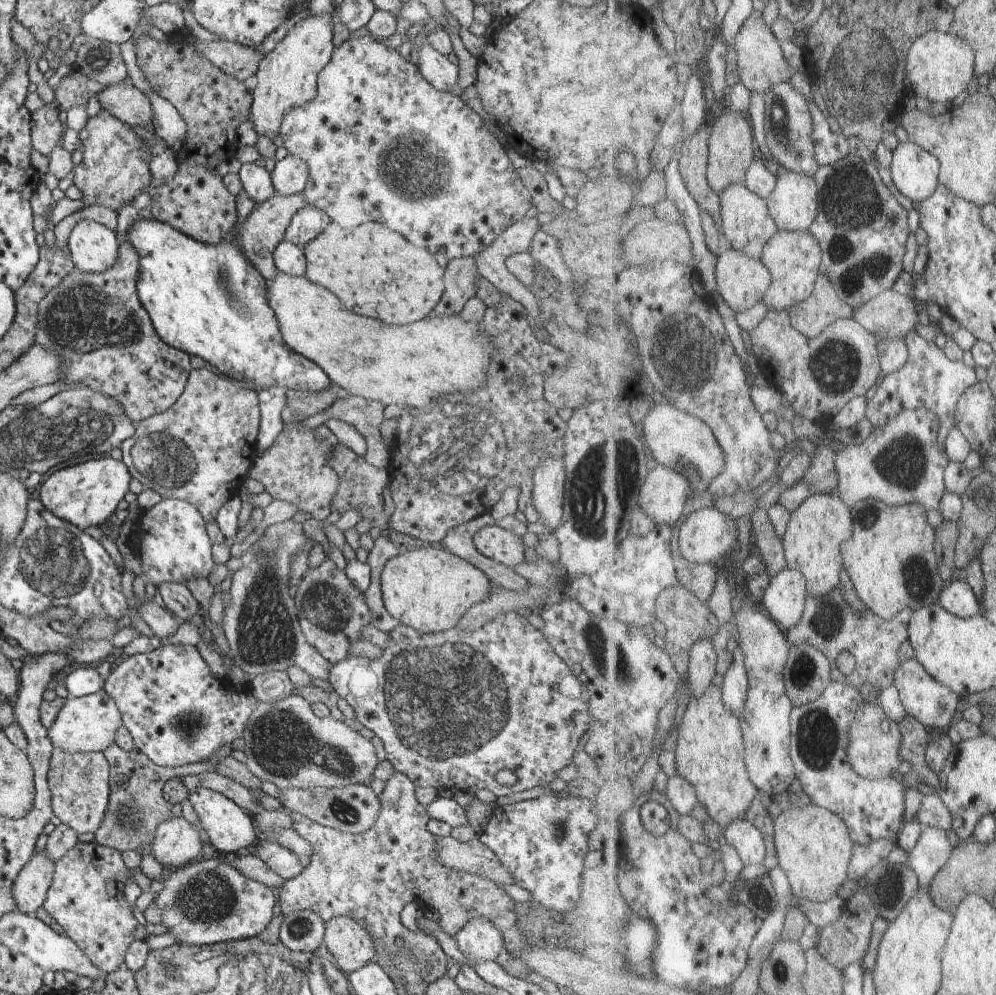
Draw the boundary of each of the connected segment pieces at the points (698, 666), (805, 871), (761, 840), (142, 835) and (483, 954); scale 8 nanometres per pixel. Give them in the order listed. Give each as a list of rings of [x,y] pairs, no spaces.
[[[710,637],[700,639],[691,650],[690,678],[692,694],[704,696],[718,672],[718,650]]]
[[[813,802],[805,807],[793,805],[777,818],[776,848],[780,866],[787,870],[786,877],[794,892],[802,898],[828,902],[838,897],[840,888],[851,876],[857,842],[844,818]]]
[[[736,819],[724,828],[723,838],[740,851],[746,865],[764,864],[768,856],[768,844],[764,832],[750,819]]]
[[[115,742],[103,753],[108,761],[111,791],[108,808],[95,833],[95,841],[121,852],[148,847],[155,837],[157,826],[174,817],[171,813],[172,804],[164,798],[163,786],[174,776],[178,777],[178,770],[160,768],[142,751],[124,752]]]
[[[472,917],[454,936],[471,964],[494,960],[505,946],[500,929],[487,918]]]

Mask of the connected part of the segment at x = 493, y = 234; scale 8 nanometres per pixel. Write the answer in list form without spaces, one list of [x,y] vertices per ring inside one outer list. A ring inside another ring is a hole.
[[[372,36],[349,37],[340,46],[333,48],[330,62],[317,76],[317,95],[304,106],[288,111],[283,118],[280,136],[287,152],[301,158],[309,166],[309,179],[303,195],[307,204],[318,207],[341,227],[348,229],[358,225],[379,221],[393,231],[399,232],[412,246],[427,250],[433,255],[444,252],[449,261],[460,257],[476,257],[479,252],[491,245],[509,226],[521,221],[526,212],[534,206],[532,196],[524,186],[517,169],[506,155],[506,149],[487,127],[480,115],[472,110],[461,96],[448,91],[438,90],[432,86],[420,72],[419,66],[390,49]]]

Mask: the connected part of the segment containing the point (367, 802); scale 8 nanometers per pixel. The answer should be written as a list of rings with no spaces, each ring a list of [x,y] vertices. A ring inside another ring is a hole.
[[[365,784],[336,787],[332,790],[316,787],[313,791],[293,787],[292,790],[280,791],[278,800],[284,806],[283,810],[296,818],[308,817],[311,821],[326,828],[354,834],[363,833],[372,828],[381,807],[379,795],[374,793],[372,787]]]

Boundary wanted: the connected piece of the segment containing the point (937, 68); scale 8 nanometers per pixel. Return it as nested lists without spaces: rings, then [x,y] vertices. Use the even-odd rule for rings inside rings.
[[[931,30],[914,43],[909,54],[909,80],[914,86],[913,91],[932,102],[956,100],[978,77],[977,59],[975,47],[965,38],[952,32]]]

